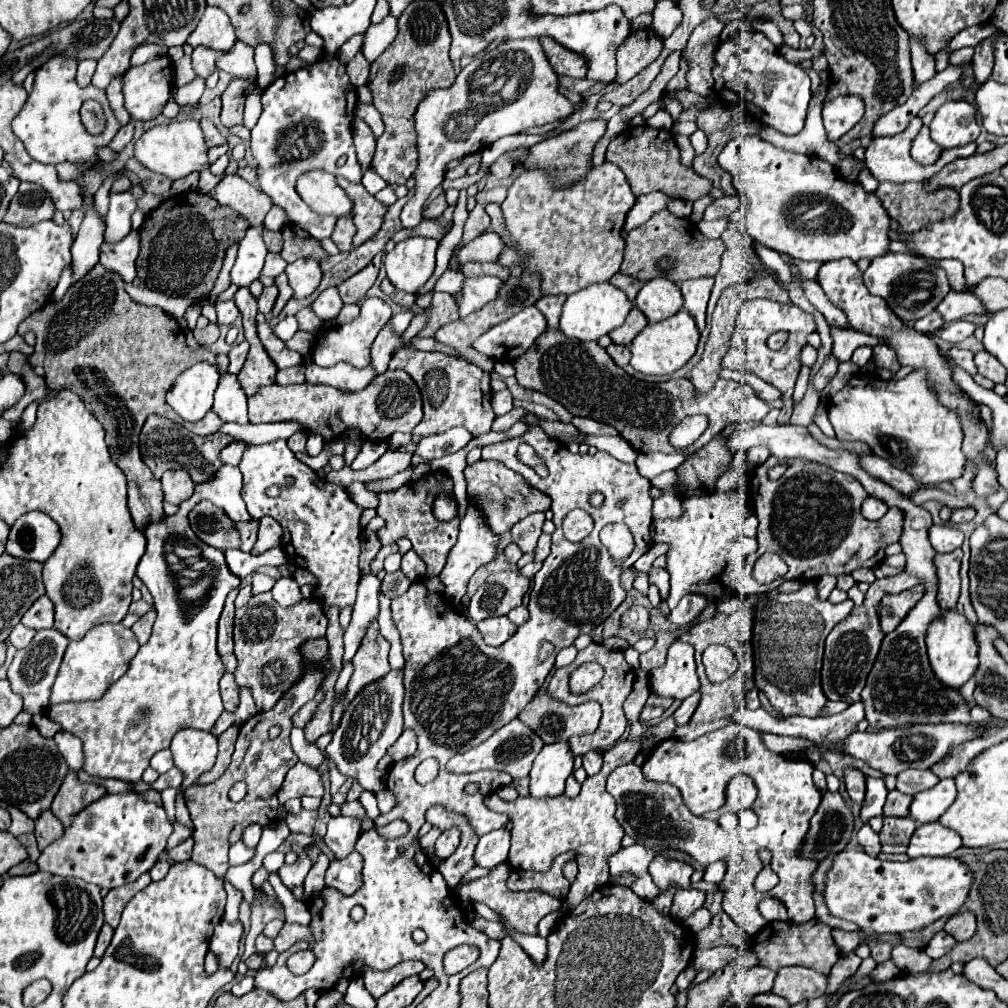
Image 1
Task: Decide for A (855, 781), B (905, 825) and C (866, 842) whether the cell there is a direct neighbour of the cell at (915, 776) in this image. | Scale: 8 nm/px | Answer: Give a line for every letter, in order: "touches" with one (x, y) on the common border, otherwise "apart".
A: apart
B: apart
C: apart

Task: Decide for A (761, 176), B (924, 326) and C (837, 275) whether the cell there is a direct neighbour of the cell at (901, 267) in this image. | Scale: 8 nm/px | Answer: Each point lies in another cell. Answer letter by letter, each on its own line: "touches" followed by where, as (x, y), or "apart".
A: touches (880, 255)
B: touches (923, 316)
C: touches (883, 300)

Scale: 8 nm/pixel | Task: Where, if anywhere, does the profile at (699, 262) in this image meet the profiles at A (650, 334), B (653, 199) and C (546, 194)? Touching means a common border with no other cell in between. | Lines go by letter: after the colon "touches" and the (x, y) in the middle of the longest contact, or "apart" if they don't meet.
A: apart
B: touches (647, 220)
C: touches (623, 254)

